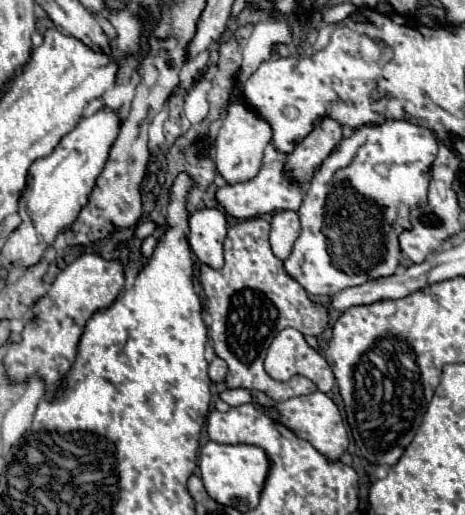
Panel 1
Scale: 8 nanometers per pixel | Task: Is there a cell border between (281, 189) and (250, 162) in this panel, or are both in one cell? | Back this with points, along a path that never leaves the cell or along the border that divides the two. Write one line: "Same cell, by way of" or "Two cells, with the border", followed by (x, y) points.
Two cells, with the border (215, 169), (230, 184), (251, 180), (256, 176), (263, 164), (264, 150), (272, 141)

